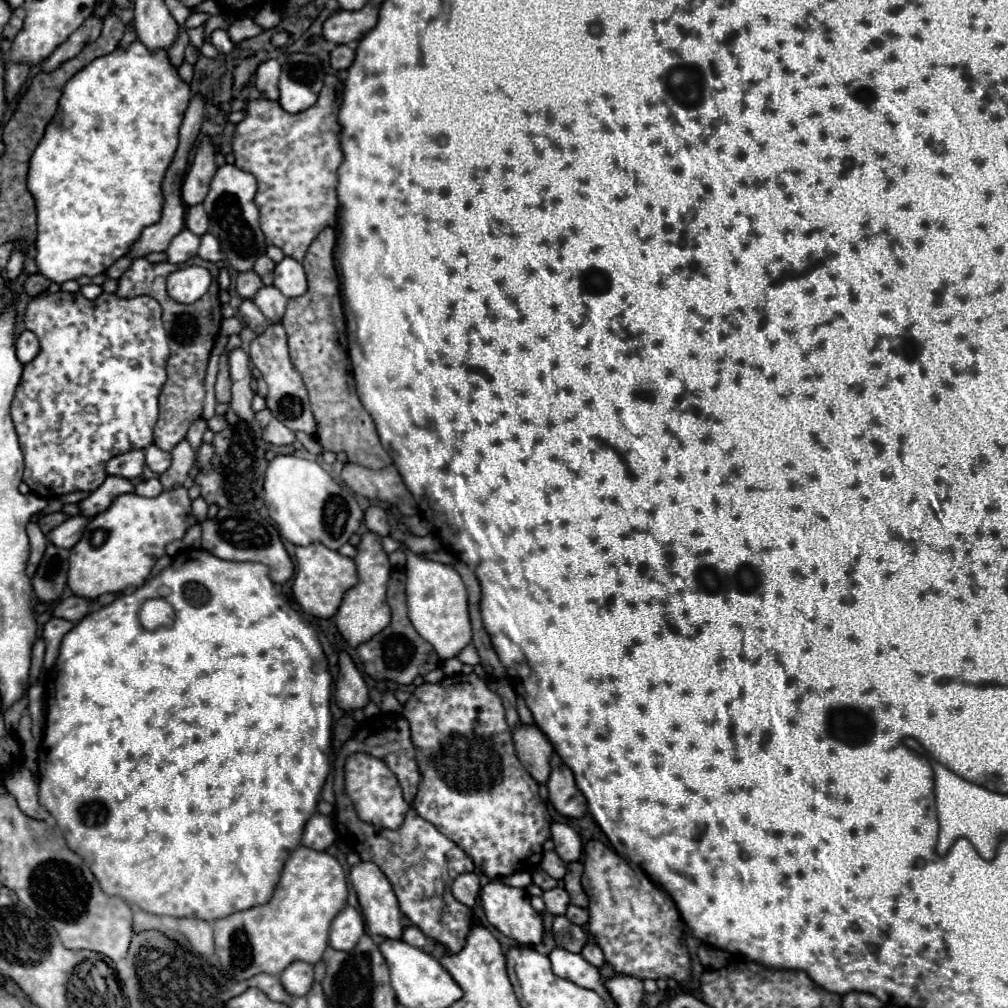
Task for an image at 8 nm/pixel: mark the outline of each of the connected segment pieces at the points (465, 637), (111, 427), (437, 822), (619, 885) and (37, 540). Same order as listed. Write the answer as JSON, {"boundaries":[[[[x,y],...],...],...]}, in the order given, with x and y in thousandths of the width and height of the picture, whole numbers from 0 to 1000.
{"boundaries":[[[[405,549],[403,551],[403,598],[405,612],[411,624],[423,634],[438,656],[452,652],[466,636],[468,624],[464,614],[464,596],[462,582],[448,561],[433,559],[421,551]]],[[[56,289],[56,291],[38,293],[26,303],[24,322],[40,338],[40,350],[28,362],[24,362],[24,368],[22,368],[22,374],[16,384],[12,404],[10,404],[10,412],[14,418],[16,430],[18,430],[20,445],[24,449],[24,479],[30,483],[30,487],[34,491],[38,491],[42,495],[52,495],[54,491],[60,493],[60,491],[65,491],[71,487],[93,487],[107,473],[105,459],[111,453],[121,451],[131,445],[145,445],[147,441],[151,441],[151,428],[153,428],[153,422],[157,416],[157,392],[165,378],[165,358],[167,358],[167,336],[165,336],[165,328],[161,324],[161,305],[155,297],[145,295],[145,293],[133,295],[133,297],[119,297],[113,291],[99,291],[93,299],[89,299],[79,289],[75,289],[75,291]]],[[[454,668],[454,670],[448,670],[448,672],[440,672],[437,678],[419,678],[417,682],[413,682],[413,686],[409,688],[409,691],[401,697],[401,705],[399,709],[407,715],[407,725],[409,725],[409,737],[413,741],[413,755],[415,755],[415,763],[417,763],[417,769],[419,769],[419,775],[417,775],[417,781],[415,781],[415,787],[409,795],[409,801],[415,805],[417,811],[421,811],[423,814],[427,814],[438,828],[442,828],[444,832],[448,832],[456,842],[460,842],[468,852],[470,852],[470,858],[480,866],[484,868],[486,872],[492,872],[492,870],[504,870],[512,864],[530,864],[538,852],[538,836],[546,830],[546,809],[544,809],[544,803],[540,799],[540,795],[536,793],[534,789],[534,777],[528,773],[528,769],[524,769],[524,765],[520,763],[520,759],[514,755],[512,751],[512,745],[510,745],[510,739],[508,739],[508,725],[500,713],[500,701],[498,701],[498,693],[486,686],[482,682],[482,678],[472,672],[470,668],[466,670],[460,670],[460,668]]],[[[583,834],[579,840],[579,868],[577,868],[577,880],[583,888],[583,926],[587,934],[599,943],[601,955],[609,961],[611,967],[625,967],[635,973],[639,971],[669,971],[673,975],[685,971],[685,947],[683,939],[679,938],[679,918],[675,912],[673,902],[669,900],[667,892],[661,888],[659,882],[655,882],[649,874],[645,874],[641,868],[631,866],[623,854],[619,854],[615,848],[611,848],[605,840],[601,840],[597,834]]],[[[28,521],[26,529],[28,529],[28,535],[30,535],[30,553],[28,553],[26,568],[28,568],[28,572],[32,572],[36,563],[38,563],[38,559],[40,559],[40,555],[42,555],[42,551],[44,551],[44,547],[46,547],[48,539],[46,539],[46,533],[40,527],[38,521]]]]}

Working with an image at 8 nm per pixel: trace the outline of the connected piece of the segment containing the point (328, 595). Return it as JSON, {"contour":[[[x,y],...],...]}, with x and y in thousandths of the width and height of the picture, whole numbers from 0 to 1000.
{"contour":[[[317,539],[294,543],[294,572],[290,580],[292,594],[300,602],[302,608],[308,608],[315,614],[329,612],[339,596],[339,590],[353,580],[353,561],[349,555],[339,553],[335,547],[329,547]]]}

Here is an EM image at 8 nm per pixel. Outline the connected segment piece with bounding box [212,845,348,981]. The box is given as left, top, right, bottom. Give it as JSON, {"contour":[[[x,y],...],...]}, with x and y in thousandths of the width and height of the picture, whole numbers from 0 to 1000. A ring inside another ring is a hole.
{"contour":[[[298,838],[286,850],[278,874],[266,896],[210,916],[214,947],[220,959],[228,963],[228,971],[240,973],[256,965],[278,967],[286,955],[302,953],[313,957],[319,951],[321,936],[325,939],[327,916],[343,900],[345,878],[339,858],[323,844],[310,844]]]}

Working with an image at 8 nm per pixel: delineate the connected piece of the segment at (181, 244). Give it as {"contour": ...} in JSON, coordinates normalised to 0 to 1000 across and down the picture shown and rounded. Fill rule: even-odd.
{"contour":[[[181,227],[181,229],[171,237],[169,245],[165,247],[167,259],[169,259],[169,261],[183,261],[183,259],[187,259],[188,255],[194,253],[196,243],[198,243],[198,235],[192,233],[190,229],[187,229],[187,227]]]}

